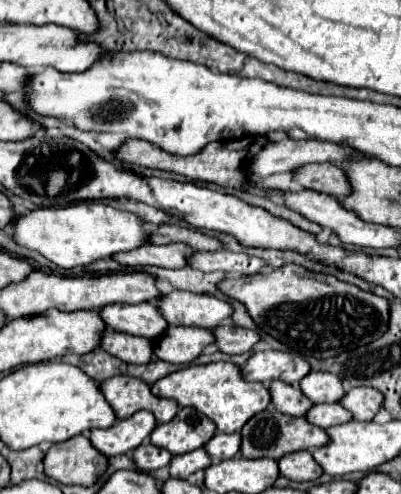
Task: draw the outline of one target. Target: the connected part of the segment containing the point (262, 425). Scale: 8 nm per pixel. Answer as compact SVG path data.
M268 408L256 416L250 418L250 422L244 426L242 434L242 448L240 454L244 458L272 458L272 460L280 460L286 454L292 452L300 452L300 450L314 450L314 448L322 448L330 442L328 434L310 424L306 418L296 418L296 416L288 416L282 414L274 408Z

